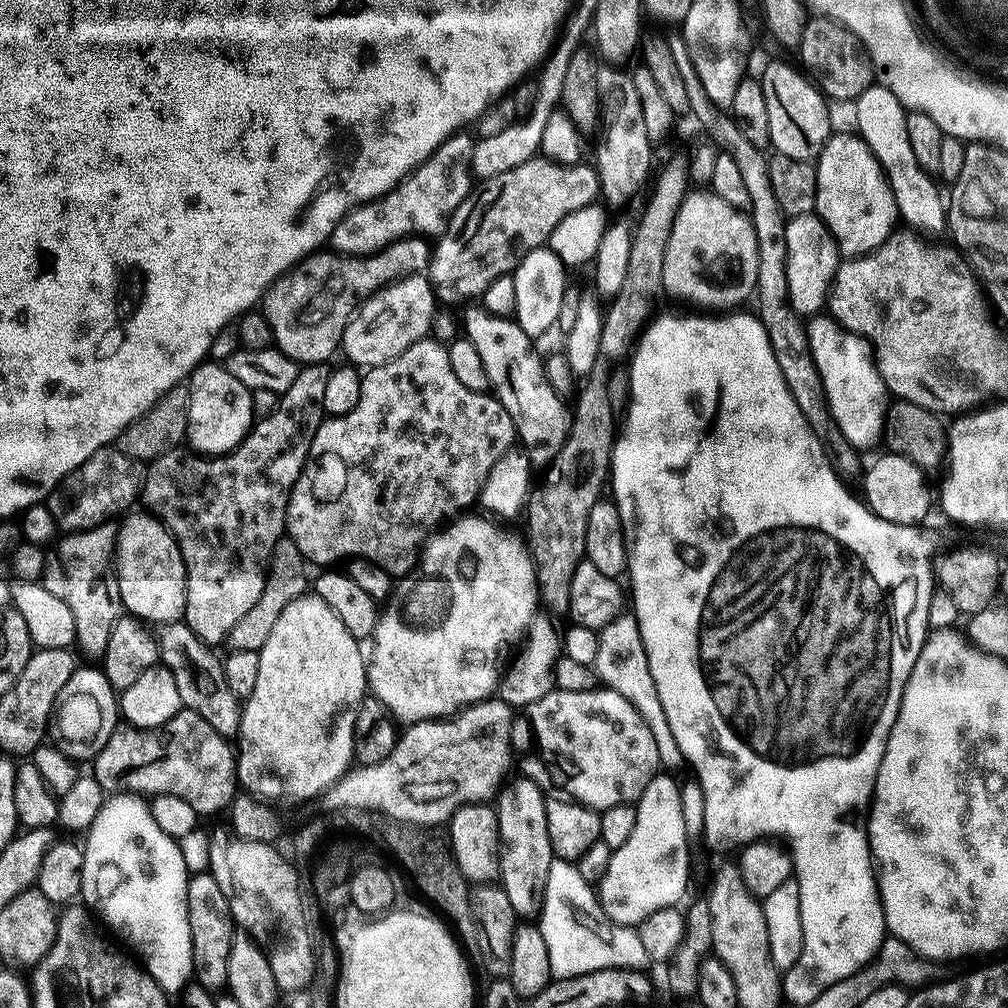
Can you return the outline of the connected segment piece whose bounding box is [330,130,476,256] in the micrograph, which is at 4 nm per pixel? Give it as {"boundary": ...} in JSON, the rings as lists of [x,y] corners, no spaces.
{"boundary":[[[464,130],[453,133],[449,140],[434,150],[429,160],[418,165],[385,196],[350,209],[338,226],[334,226],[330,237],[331,247],[341,254],[371,256],[405,236],[439,238],[443,235],[448,229],[448,220],[458,206],[474,192],[472,155],[476,140],[466,133]]]}

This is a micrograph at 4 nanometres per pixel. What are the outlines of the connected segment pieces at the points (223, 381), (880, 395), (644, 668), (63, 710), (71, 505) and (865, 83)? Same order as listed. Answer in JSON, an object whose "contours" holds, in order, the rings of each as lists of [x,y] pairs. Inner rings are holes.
{"contours":[[[[200,363],[192,371],[190,383],[188,384],[188,393],[190,394],[190,406],[188,407],[188,435],[186,440],[195,451],[210,456],[227,454],[248,435],[248,430],[254,423],[252,393],[249,388],[242,386],[242,382],[238,382],[238,378],[234,378],[234,374],[228,372],[223,363]]],[[[817,314],[807,321],[808,350],[822,378],[824,399],[829,416],[853,449],[868,448],[879,441],[884,428],[886,389],[876,368],[872,346],[862,336],[847,332],[828,314]]],[[[616,615],[608,624],[599,629],[598,635],[600,641],[594,663],[596,676],[600,679],[597,681],[611,692],[622,694],[622,698],[626,698],[626,702],[630,702],[634,710],[638,710],[643,720],[651,721],[652,708],[654,713],[662,713],[662,698],[658,698],[658,690],[650,674],[650,662],[642,642],[640,624],[635,615]]],[[[83,666],[77,667],[70,678],[70,682],[66,682],[66,686],[62,686],[60,698],[56,702],[56,711],[54,713],[54,732],[56,728],[56,740],[54,739],[55,747],[60,748],[77,762],[95,761],[96,755],[102,750],[102,746],[106,746],[106,742],[111,738],[112,733],[117,731],[118,724],[118,704],[115,699],[104,702],[103,698],[96,693],[97,684],[103,685],[105,678],[103,671],[92,668],[84,669]]],[[[115,447],[98,449],[79,468],[71,473],[61,487],[62,499],[52,505],[58,524],[65,531],[80,531],[103,524],[112,515],[123,513],[129,509],[133,501],[139,497],[140,485],[143,481],[141,465],[129,459],[127,455]]],[[[817,15],[809,19],[806,30],[802,30],[798,55],[803,71],[815,81],[829,101],[855,101],[857,96],[874,83],[872,61],[869,60],[859,38],[849,28],[845,28],[836,20],[828,19],[827,16]]]]}

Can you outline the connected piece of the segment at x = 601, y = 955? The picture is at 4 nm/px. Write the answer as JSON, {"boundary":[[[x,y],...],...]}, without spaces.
{"boundary":[[[582,906],[578,910],[576,918],[572,918],[572,912],[570,912],[570,918],[538,918],[538,922],[541,927],[544,927],[548,931],[549,939],[546,942],[546,951],[550,953],[550,970],[552,971],[553,977],[555,977],[557,980],[561,980],[562,978],[574,978],[578,974],[590,974],[594,970],[602,970],[603,968],[626,968],[629,970],[644,970],[649,967],[650,961],[648,955],[646,954],[646,946],[642,946],[642,938],[640,937],[639,931],[637,931],[635,927],[629,926],[627,924],[618,924],[618,932],[616,932],[616,944],[602,944],[602,940],[598,940],[594,934],[588,934],[588,932],[582,928]]]}

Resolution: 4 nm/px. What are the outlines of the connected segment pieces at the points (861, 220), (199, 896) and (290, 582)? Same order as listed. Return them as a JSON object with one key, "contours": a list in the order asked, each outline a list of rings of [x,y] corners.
{"contours":[[[[851,131],[839,132],[828,137],[815,161],[818,190],[814,212],[836,239],[841,257],[855,258],[888,241],[897,227],[898,213],[888,179],[866,142]]],[[[203,870],[188,881],[188,917],[192,939],[192,975],[201,988],[220,990],[227,985],[226,969],[230,962],[230,942],[237,929],[234,927],[232,911],[222,894],[222,886],[213,878],[211,871]]],[[[281,538],[274,546],[272,558],[268,566],[268,577],[264,583],[262,594],[238,622],[234,622],[234,630],[230,630],[227,643],[235,650],[259,652],[260,647],[270,638],[270,630],[274,630],[274,622],[282,615],[282,610],[290,606],[299,596],[305,595],[308,588],[308,572],[304,555],[298,550],[296,543],[290,538]]]]}

